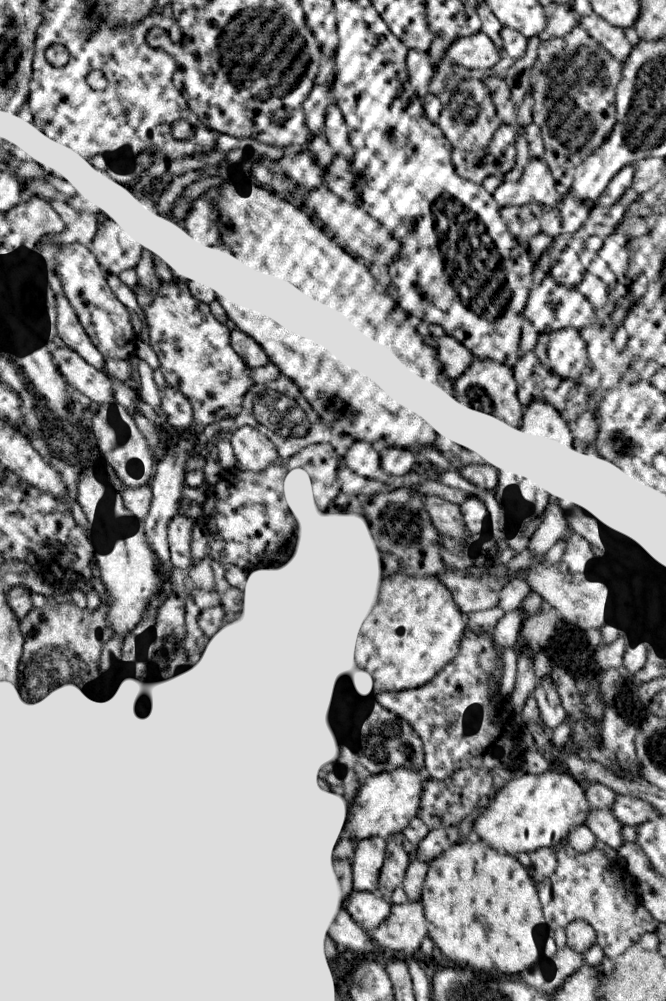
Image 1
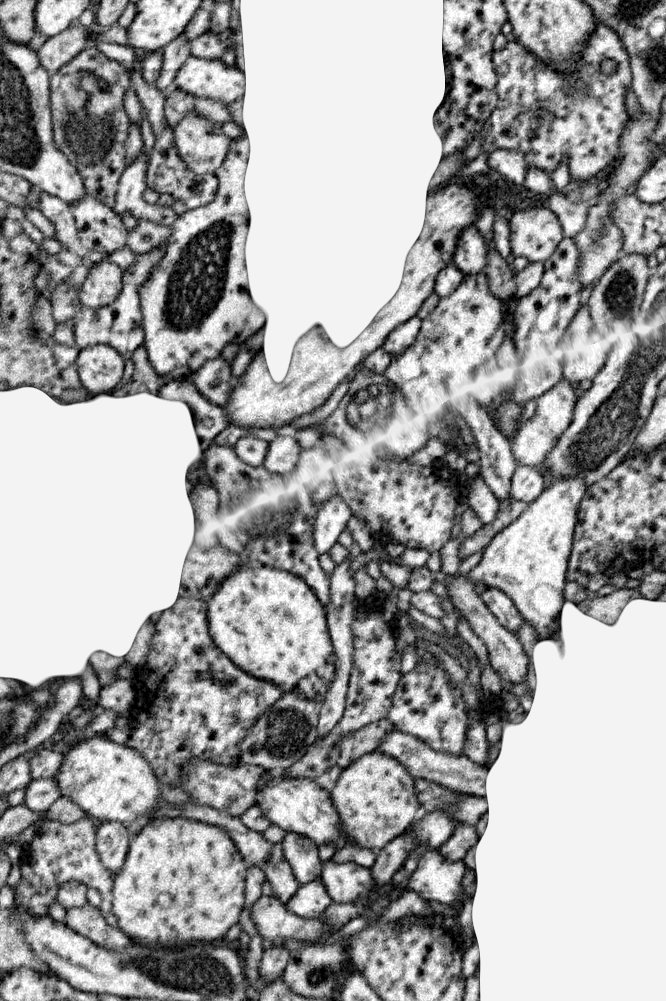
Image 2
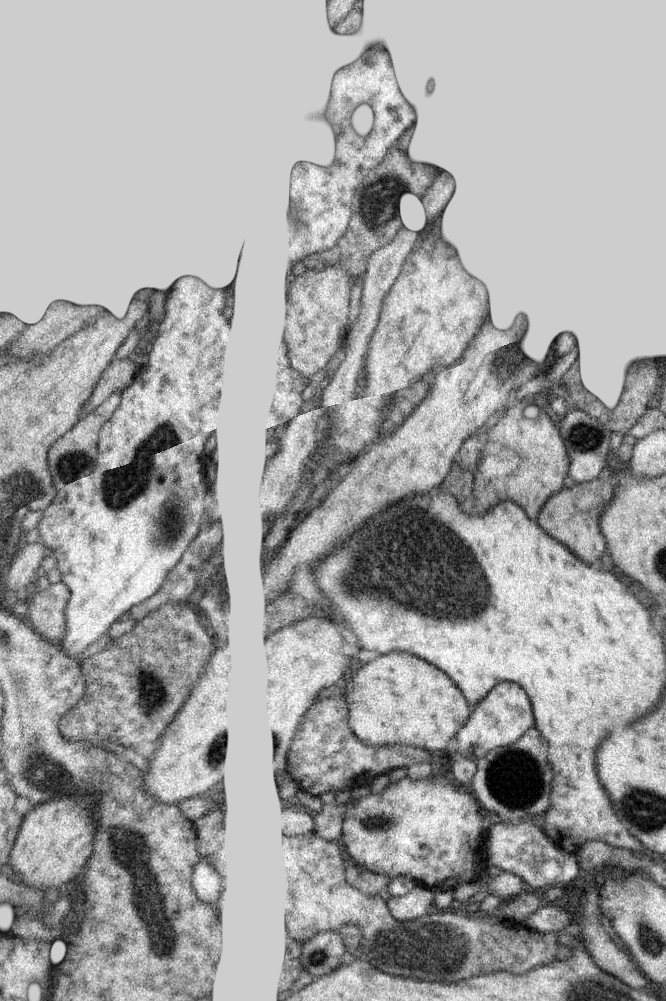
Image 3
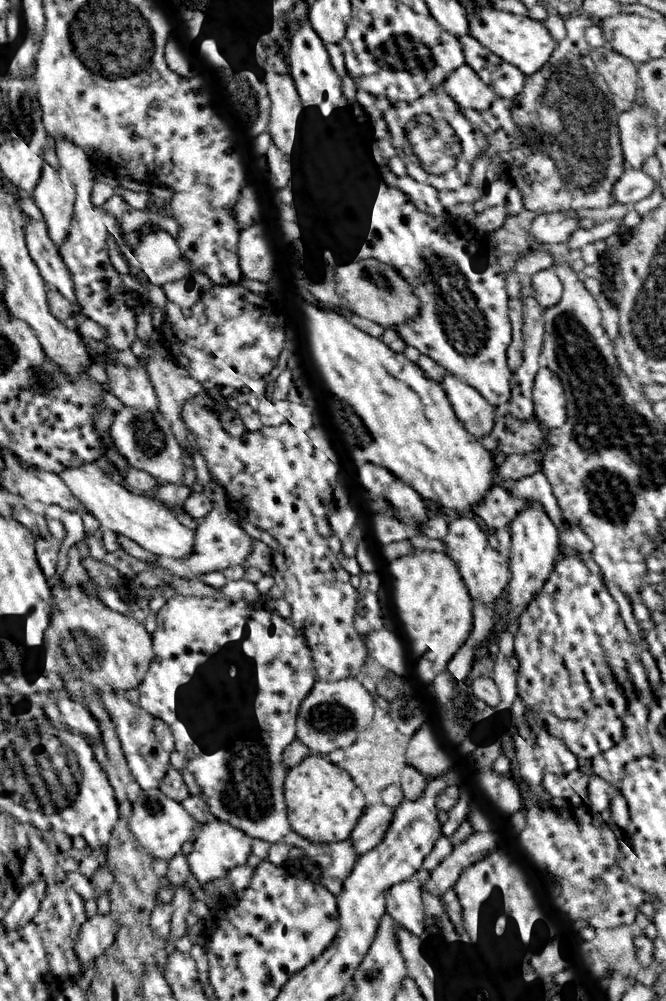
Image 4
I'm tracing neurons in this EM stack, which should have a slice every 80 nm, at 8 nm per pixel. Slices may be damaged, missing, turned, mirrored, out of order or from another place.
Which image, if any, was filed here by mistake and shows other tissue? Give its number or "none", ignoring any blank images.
3

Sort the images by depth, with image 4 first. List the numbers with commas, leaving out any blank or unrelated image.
4, 1, 2

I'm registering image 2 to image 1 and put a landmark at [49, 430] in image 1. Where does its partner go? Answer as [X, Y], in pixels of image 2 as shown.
[618, 415]

